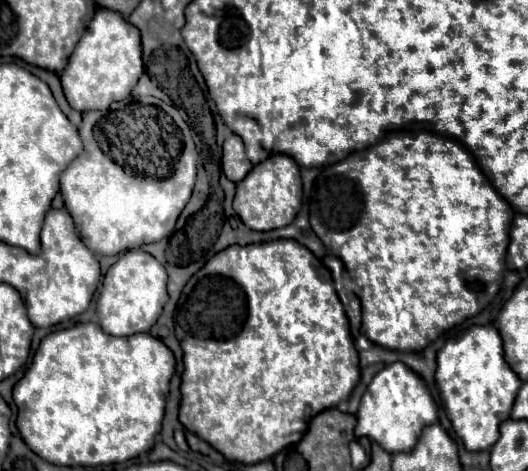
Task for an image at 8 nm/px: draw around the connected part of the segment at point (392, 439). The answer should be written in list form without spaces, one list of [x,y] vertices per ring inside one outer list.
[[[393,362],[377,372],[367,386],[359,404],[355,434],[379,442],[389,454],[409,452],[417,444],[421,428],[433,424],[435,420],[437,410],[423,380],[405,364]]]

